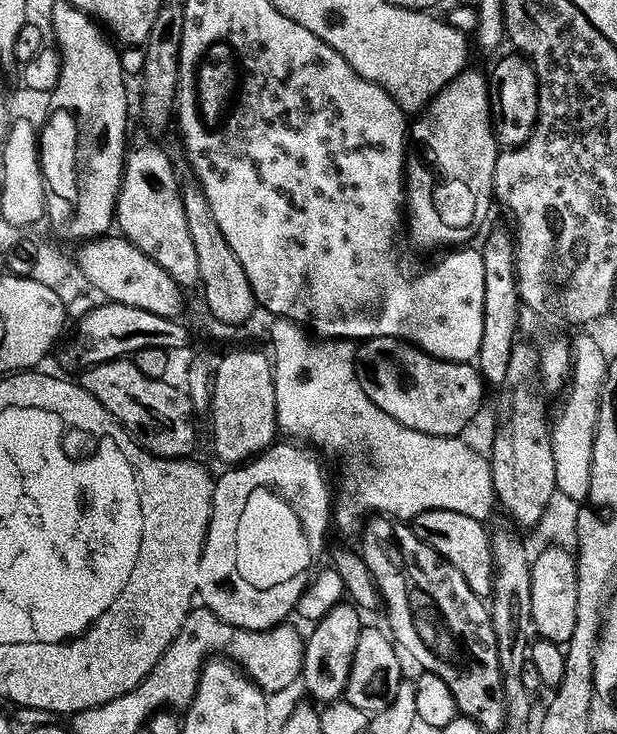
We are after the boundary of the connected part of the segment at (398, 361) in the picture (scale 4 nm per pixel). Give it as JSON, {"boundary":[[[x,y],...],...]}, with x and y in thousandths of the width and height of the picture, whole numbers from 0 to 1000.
{"boundary":[[[609,458],[588,465],[577,474],[574,499],[588,535],[627,567],[681,590],[741,595],[750,590],[747,587],[770,569],[781,553],[784,516],[770,497],[713,490],[640,459]]]}

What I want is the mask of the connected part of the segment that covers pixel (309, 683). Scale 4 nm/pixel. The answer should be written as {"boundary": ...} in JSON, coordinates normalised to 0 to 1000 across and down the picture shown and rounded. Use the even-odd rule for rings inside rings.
{"boundary":[[[549,820],[541,824],[535,832],[520,841],[519,845],[511,846],[506,862],[499,866],[499,879],[489,883],[493,890],[493,907],[489,911],[489,933],[512,954],[520,954],[520,960],[530,962],[540,955],[549,955],[558,946],[558,936],[564,928],[567,918],[567,907],[574,896],[574,886],[577,876],[583,868],[583,857],[587,846],[583,846],[585,835],[580,832],[575,823],[569,820]]]}

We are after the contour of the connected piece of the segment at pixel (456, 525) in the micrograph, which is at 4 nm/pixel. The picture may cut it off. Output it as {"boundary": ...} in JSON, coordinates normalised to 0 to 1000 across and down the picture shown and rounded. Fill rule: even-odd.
{"boundary":[[[690,695],[671,707],[671,718],[677,733],[684,733],[720,763],[731,766],[755,787],[762,804],[780,815],[796,813],[801,770],[797,766],[797,730],[784,721],[776,708],[762,706],[762,700],[742,700],[736,695]]]}

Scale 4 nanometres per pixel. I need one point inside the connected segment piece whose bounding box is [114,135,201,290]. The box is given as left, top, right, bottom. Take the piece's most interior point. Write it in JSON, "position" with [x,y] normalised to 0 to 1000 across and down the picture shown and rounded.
{"position":[241,287]}

